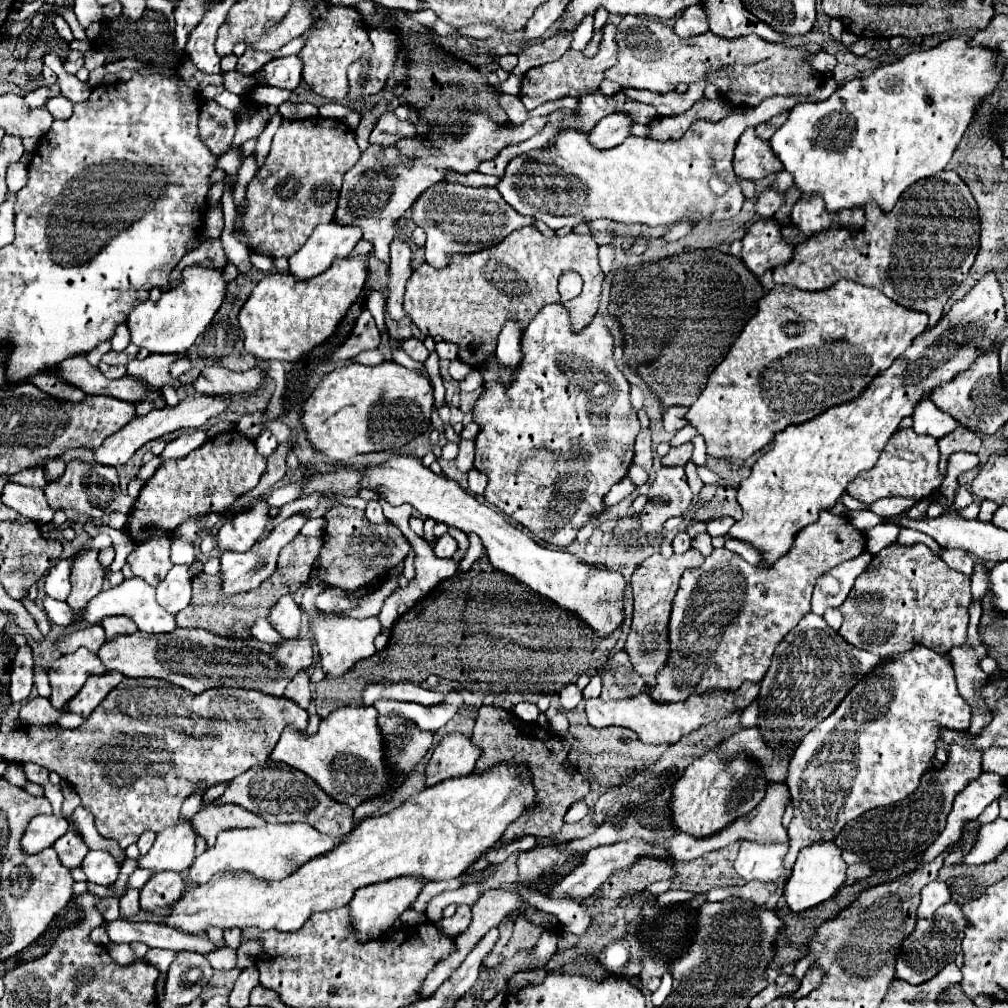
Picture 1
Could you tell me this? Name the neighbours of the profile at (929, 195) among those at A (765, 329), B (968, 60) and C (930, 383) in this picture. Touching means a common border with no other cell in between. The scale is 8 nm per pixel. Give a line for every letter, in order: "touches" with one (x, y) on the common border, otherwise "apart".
A: touches (891, 299)
B: touches (911, 185)
C: touches (936, 322)

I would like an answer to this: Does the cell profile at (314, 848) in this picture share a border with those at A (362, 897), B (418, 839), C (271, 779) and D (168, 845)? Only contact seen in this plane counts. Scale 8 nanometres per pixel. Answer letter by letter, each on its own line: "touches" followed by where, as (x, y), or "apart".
A: apart
B: touches (261, 877)
C: touches (308, 825)
D: touches (191, 865)

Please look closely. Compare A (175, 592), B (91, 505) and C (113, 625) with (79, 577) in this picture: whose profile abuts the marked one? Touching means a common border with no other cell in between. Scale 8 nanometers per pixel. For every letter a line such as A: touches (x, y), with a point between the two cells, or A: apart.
A: apart
B: apart
C: apart

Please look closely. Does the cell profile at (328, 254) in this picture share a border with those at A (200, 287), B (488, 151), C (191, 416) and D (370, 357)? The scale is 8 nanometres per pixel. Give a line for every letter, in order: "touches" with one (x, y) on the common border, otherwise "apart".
A: apart
B: touches (351, 224)
C: apart
D: apart

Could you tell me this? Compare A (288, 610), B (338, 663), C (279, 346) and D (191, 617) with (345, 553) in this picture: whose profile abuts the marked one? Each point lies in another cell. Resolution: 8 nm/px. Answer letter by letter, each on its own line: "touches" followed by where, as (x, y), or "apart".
A: apart
B: touches (322, 579)
C: apart
D: touches (318, 554)

